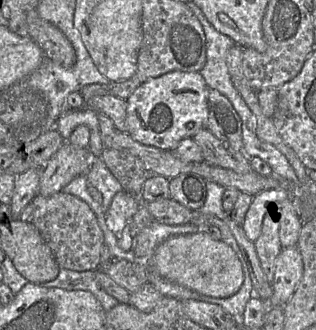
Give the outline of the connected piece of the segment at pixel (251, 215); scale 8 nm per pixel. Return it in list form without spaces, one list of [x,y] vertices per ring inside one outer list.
[[[270,189],[253,196],[241,225],[246,237],[254,243],[261,233],[262,221],[270,207],[278,201],[287,199],[290,193],[286,189]]]

